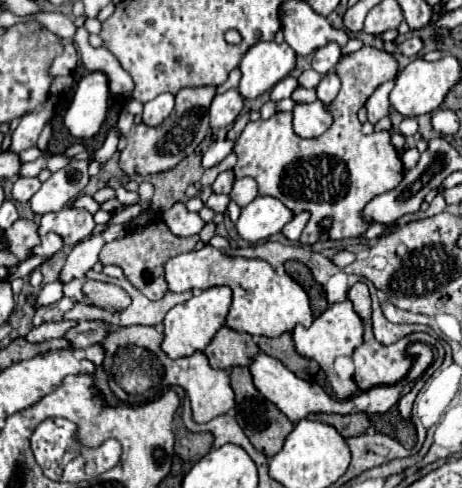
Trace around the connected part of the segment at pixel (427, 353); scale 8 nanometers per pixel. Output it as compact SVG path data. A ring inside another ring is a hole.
M415 342L407 348L407 352L415 352L417 354L417 360L415 360L415 378L421 376L433 362L433 350L427 346L427 344L421 344L421 342Z

